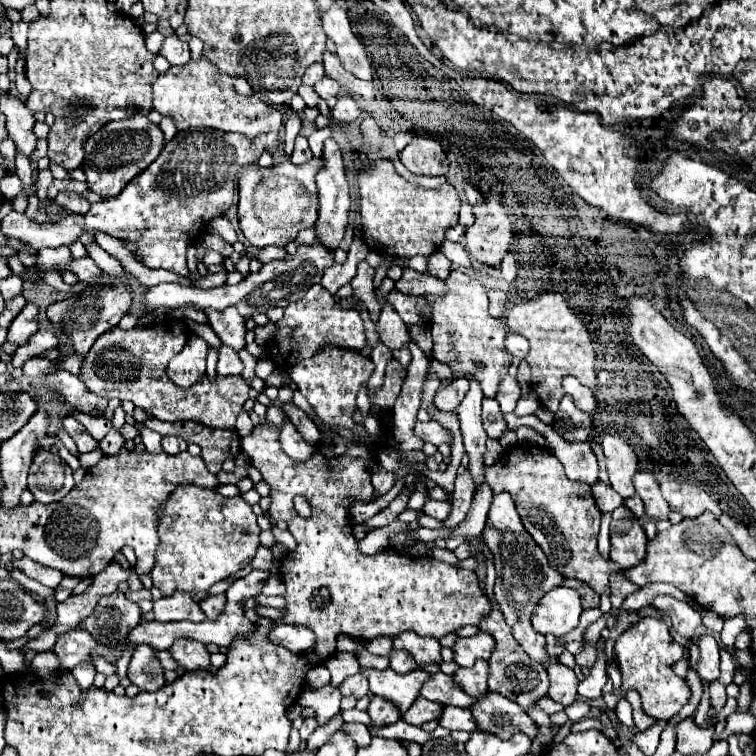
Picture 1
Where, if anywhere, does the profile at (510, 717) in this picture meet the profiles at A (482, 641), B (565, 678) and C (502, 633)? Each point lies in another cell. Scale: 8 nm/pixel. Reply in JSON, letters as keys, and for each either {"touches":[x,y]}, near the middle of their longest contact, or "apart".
{"A":"apart","B":"apart","C":{"touches":[508,699]}}

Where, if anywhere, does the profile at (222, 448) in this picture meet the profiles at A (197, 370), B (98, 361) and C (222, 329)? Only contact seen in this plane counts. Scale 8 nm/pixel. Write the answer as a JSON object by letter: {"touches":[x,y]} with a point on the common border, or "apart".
{"A":"apart","B":{"touches":[200,422]},"C":"apart"}

